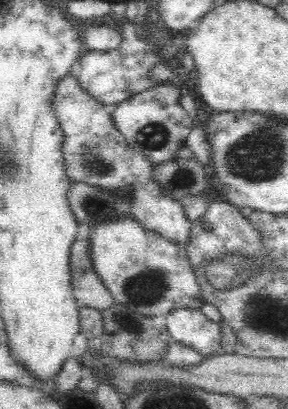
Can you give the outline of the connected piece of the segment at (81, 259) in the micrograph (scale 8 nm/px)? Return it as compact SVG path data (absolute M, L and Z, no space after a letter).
M90 236L88 240L75 240L70 250L70 269L72 276L73 295L77 307L90 307L106 310L115 302L109 290L94 273L89 255Z

